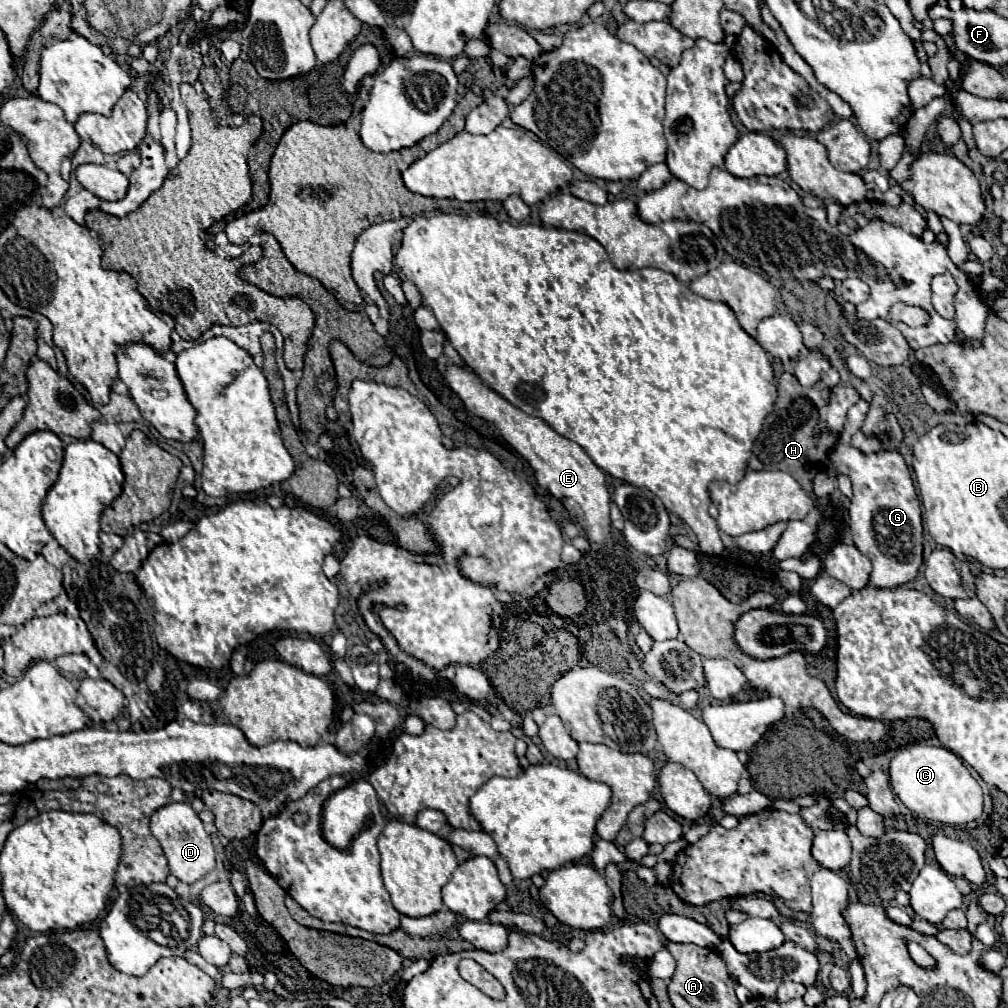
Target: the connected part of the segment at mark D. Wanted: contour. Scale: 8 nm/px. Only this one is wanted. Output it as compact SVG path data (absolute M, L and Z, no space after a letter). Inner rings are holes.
M171 801L169 805L163 805L161 809L157 809L151 817L149 823L151 835L159 841L163 855L167 857L169 863L169 871L185 881L185 883L195 883L199 881L203 875L207 875L209 871L215 869L215 849L213 849L213 841L207 835L207 831L203 829L201 819L197 817L197 813L191 809L191 805L187 803L175 803Z

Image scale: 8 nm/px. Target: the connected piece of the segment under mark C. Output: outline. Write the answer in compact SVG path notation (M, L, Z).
M913 743L895 753L895 757L889 763L889 783L893 793L899 797L899 801L915 815L923 819L931 819L937 823L947 825L965 825L969 821L975 821L983 813L983 791L971 771L963 765L963 761L949 749L925 745L925 743Z

